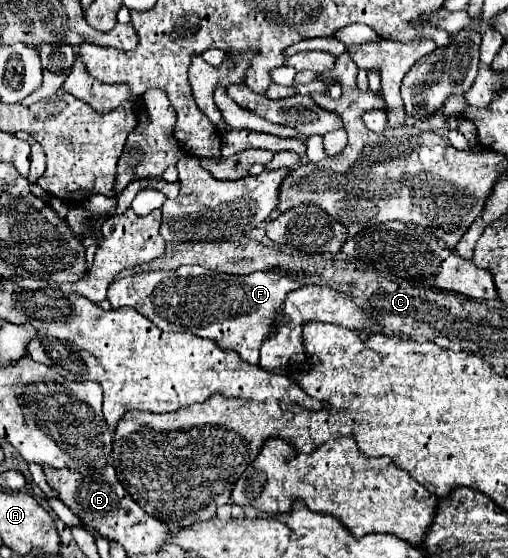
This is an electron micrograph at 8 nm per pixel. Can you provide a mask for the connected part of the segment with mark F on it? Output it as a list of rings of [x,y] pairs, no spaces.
[[[181,266],[177,270],[157,270],[157,272],[139,272],[121,278],[109,286],[107,300],[113,308],[131,306],[145,318],[149,318],[159,330],[165,332],[191,332],[201,338],[215,340],[223,350],[235,350],[249,364],[257,364],[261,344],[275,332],[277,318],[283,318],[283,304],[287,294],[303,288],[305,282],[293,280],[279,272],[251,272],[245,276],[221,274],[203,266]]]

